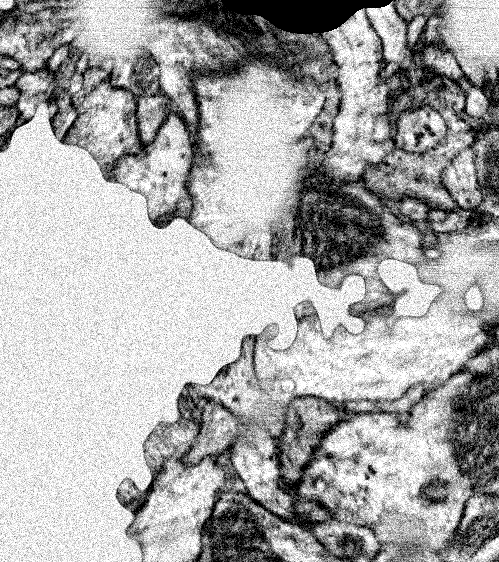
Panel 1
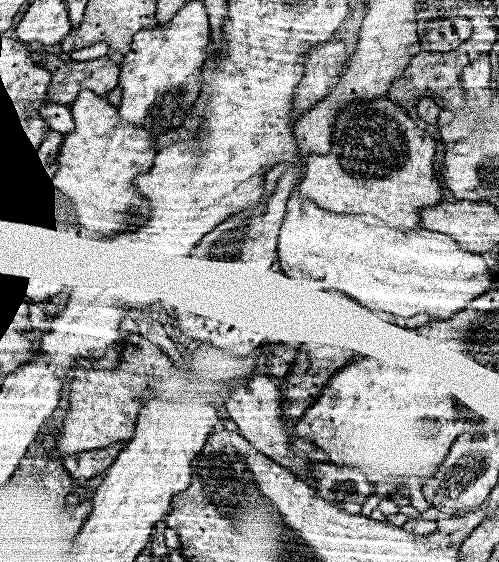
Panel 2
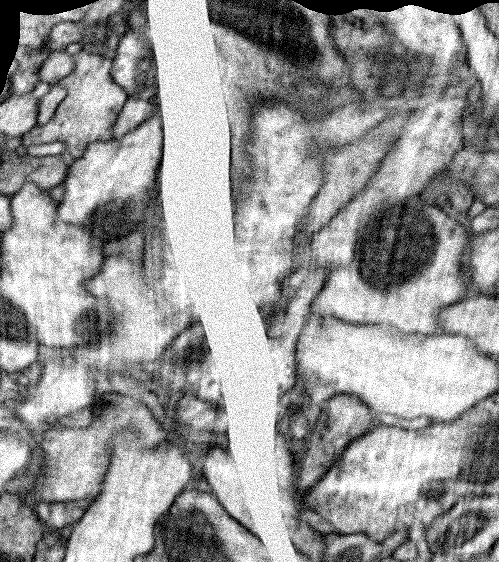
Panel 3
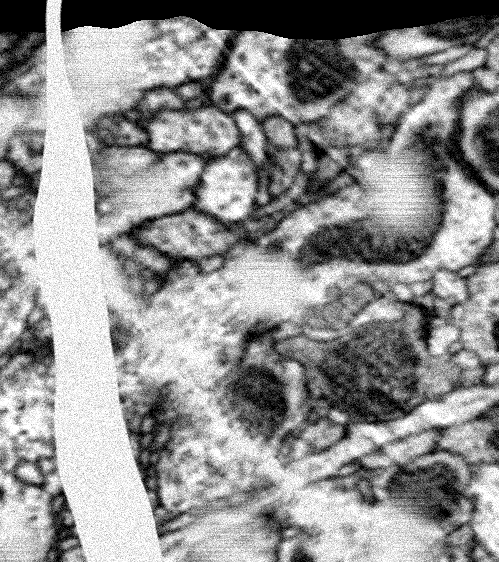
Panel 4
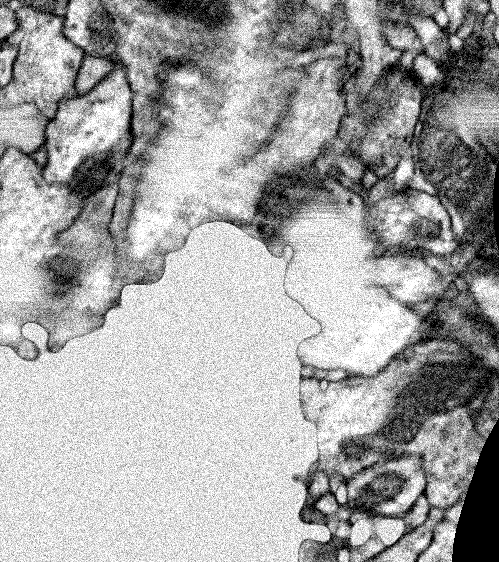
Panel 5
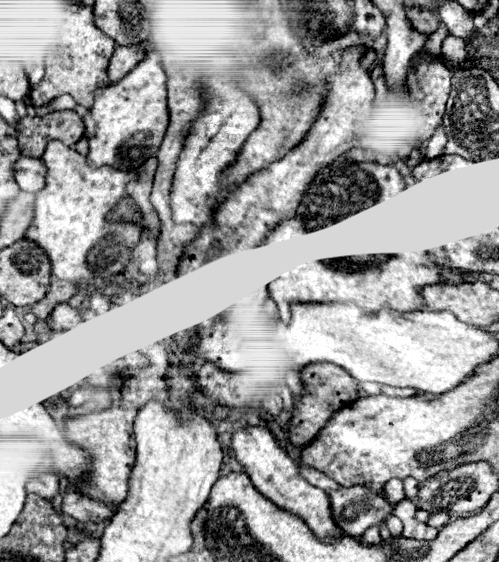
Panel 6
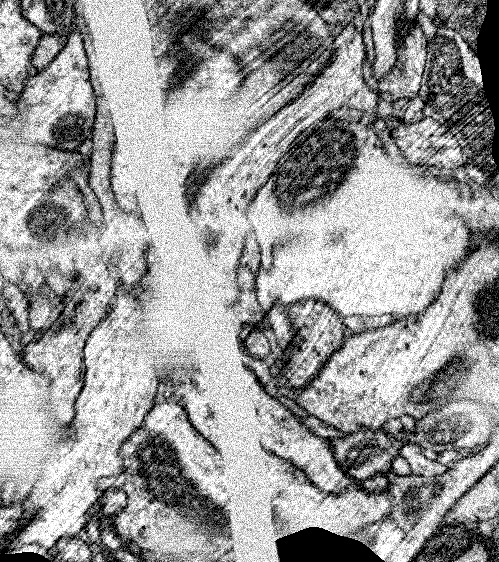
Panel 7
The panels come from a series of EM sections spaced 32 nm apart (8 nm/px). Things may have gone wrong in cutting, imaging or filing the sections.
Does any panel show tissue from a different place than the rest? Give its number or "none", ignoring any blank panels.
4

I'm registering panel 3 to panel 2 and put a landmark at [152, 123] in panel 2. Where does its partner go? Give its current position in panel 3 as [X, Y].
[92, 229]

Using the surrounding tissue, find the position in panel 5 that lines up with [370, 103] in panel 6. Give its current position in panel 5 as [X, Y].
[339, 119]

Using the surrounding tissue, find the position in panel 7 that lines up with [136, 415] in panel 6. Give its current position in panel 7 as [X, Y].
[87, 342]

